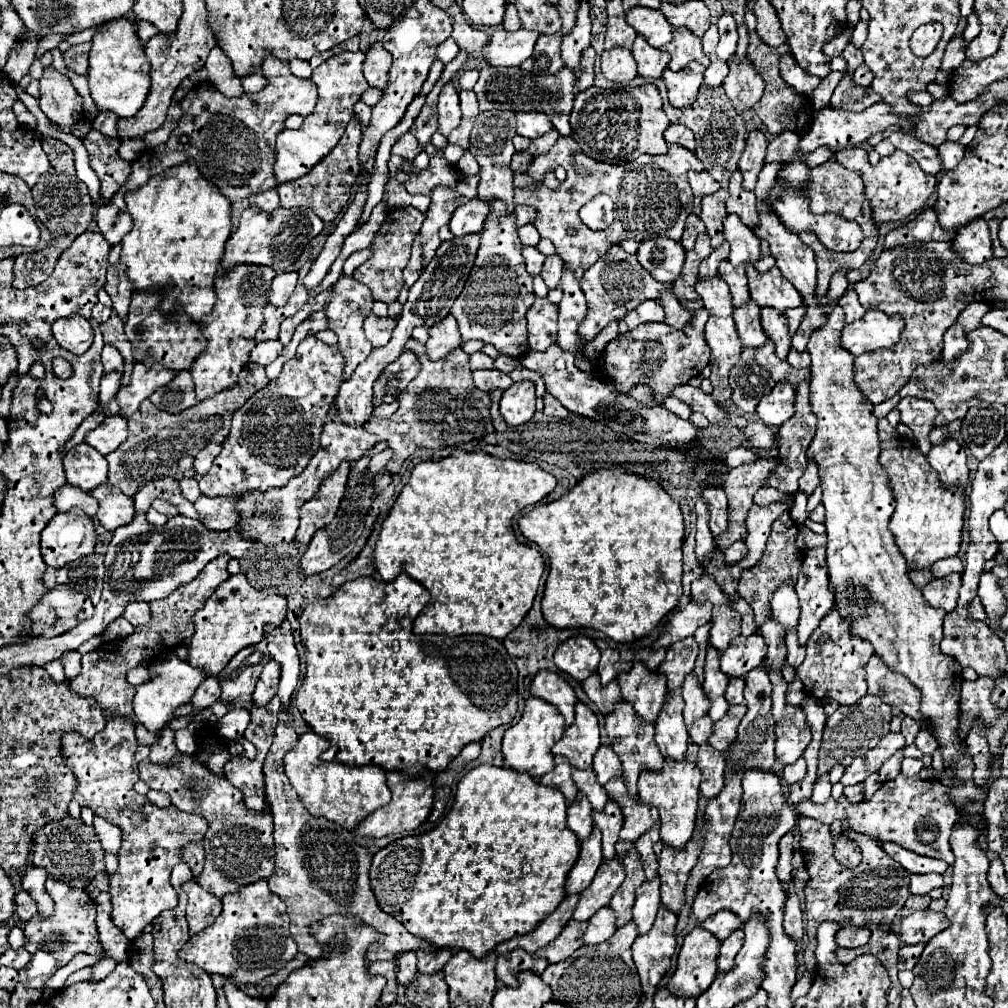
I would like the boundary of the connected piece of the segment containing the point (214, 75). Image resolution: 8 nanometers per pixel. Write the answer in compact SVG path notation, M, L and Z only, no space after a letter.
M217 46L209 52L209 58L205 62L205 68L209 64L209 82L221 90L225 96L241 96L243 94L243 88L241 88L241 82L239 78L235 76L233 68L231 68L231 62L227 60L227 56L223 54L223 50Z

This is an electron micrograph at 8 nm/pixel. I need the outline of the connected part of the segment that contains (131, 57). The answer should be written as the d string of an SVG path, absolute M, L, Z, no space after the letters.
M127 18L111 20L93 36L89 52L89 90L99 112L115 112L119 118L131 118L143 106L149 94L149 60L135 34L135 24Z

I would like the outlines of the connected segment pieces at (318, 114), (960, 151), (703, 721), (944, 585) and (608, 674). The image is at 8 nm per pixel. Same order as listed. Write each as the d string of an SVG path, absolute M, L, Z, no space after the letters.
M361 50L357 52L343 52L339 56L333 56L325 60L321 66L313 70L311 80L319 88L319 102L315 110L303 120L301 128L297 130L283 130L279 132L279 138L275 142L275 178L277 184L297 180L305 176L327 152L335 148L339 138L345 132L345 126L353 114L353 104L361 98L361 94L367 90L367 80L363 76L363 60L365 54Z
M943 142L937 150L939 150L939 160L941 160L941 166L945 172L955 168L965 154L965 146L959 142Z
M703 716L699 720L695 720L695 724L689 728L689 736L695 744L703 746L707 744L707 740L711 738L711 732L713 732L713 722L709 720L709 716Z
M951 574L939 580L937 578L931 580L927 588L923 588L923 596L931 606L951 612L957 604L959 588L961 588L961 574Z
M601 648L601 662L599 662L599 676L601 684L609 684L611 680L617 678L617 664L620 656L617 649Z

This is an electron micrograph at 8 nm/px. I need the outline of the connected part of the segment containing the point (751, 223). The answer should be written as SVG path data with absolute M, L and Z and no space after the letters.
M739 170L731 176L729 198L727 198L727 212L737 214L741 218L741 222L747 224L749 228L755 228L755 224L759 224L757 198L755 198L753 192L743 188L743 178L741 178Z

